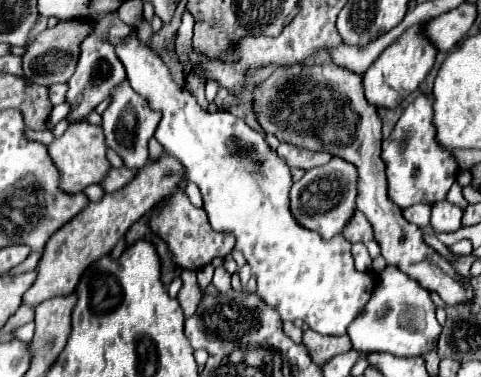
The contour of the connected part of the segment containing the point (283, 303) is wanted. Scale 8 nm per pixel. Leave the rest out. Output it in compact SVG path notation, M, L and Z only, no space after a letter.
M114 22L108 40L116 46L116 54L122 60L130 86L142 94L154 110L162 112L162 120L156 130L156 140L162 144L164 154L174 156L186 170L186 178L190 182L196 182L202 200L204 210L208 214L208 220L216 232L226 232L236 238L234 250L242 252L248 266L252 268L252 274L258 280L260 300L266 306L272 306L282 320L302 320L312 330L320 334L340 334L340 328L348 328L354 318L358 318L364 312L364 306L368 304L368 298L372 298L372 290L376 286L376 274L372 270L358 272L354 268L354 258L350 254L350 242L344 236L336 236L330 242L322 240L320 234L300 226L296 218L292 218L290 210L290 186L292 186L292 174L288 164L268 146L266 136L262 130L250 128L244 120L236 118L234 114L222 110L222 112L206 112L198 106L194 96L182 86L178 86L172 76L168 74L166 64L160 60L158 54L154 54L148 44L142 44L138 36L132 36L126 44L122 44L122 38L128 36L130 26L124 26L124 22Z

